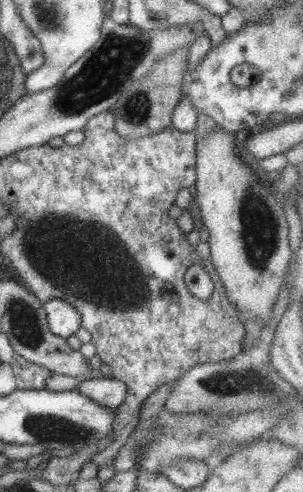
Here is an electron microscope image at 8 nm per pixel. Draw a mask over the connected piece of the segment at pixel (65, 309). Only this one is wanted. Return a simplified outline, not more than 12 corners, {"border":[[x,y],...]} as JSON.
{"border":[[59,298],[43,303],[49,329],[62,338],[76,334],[81,314]]}

